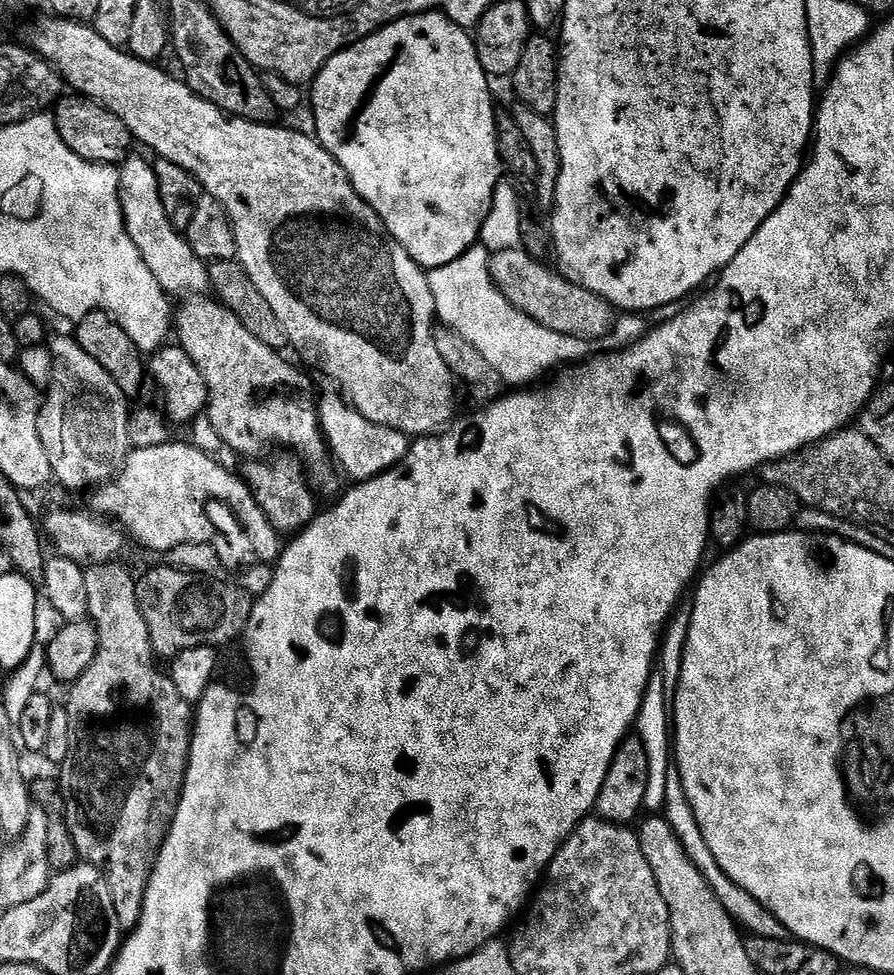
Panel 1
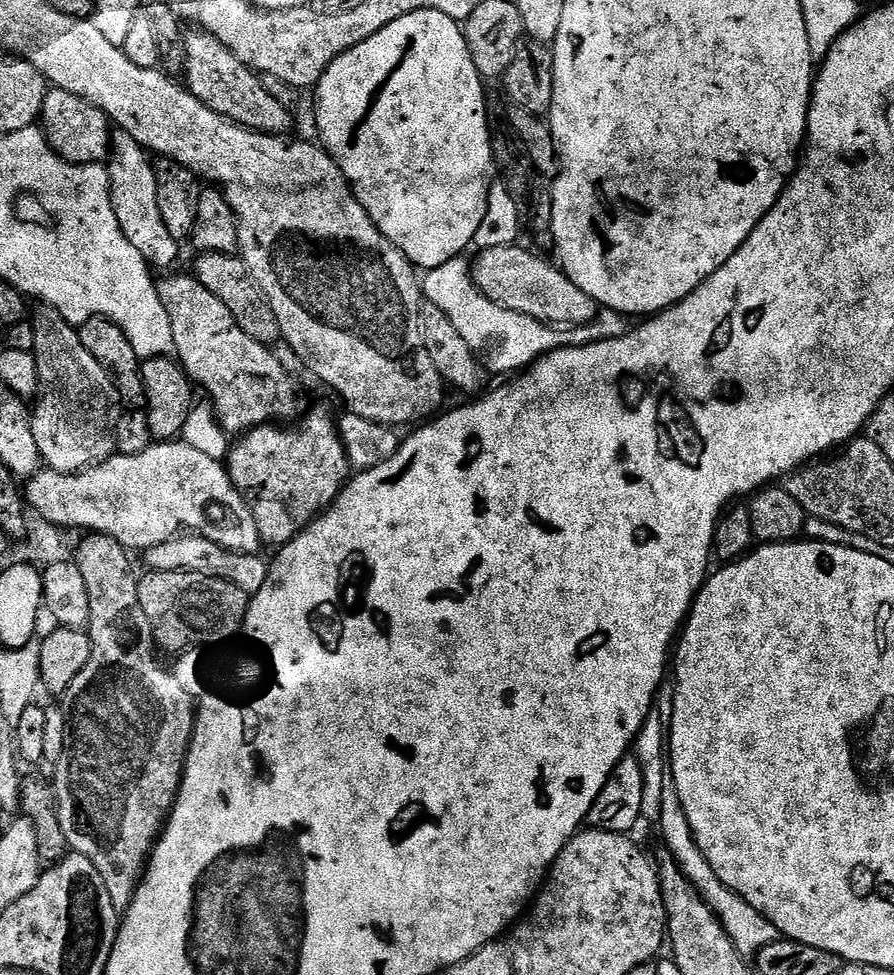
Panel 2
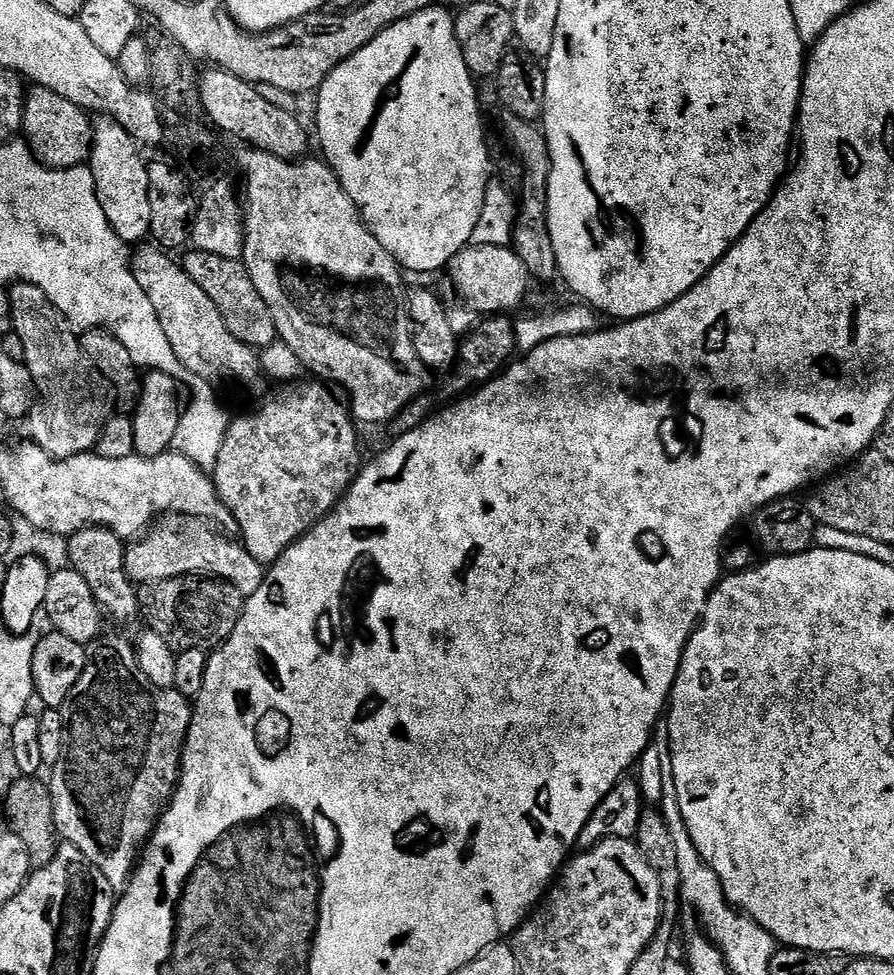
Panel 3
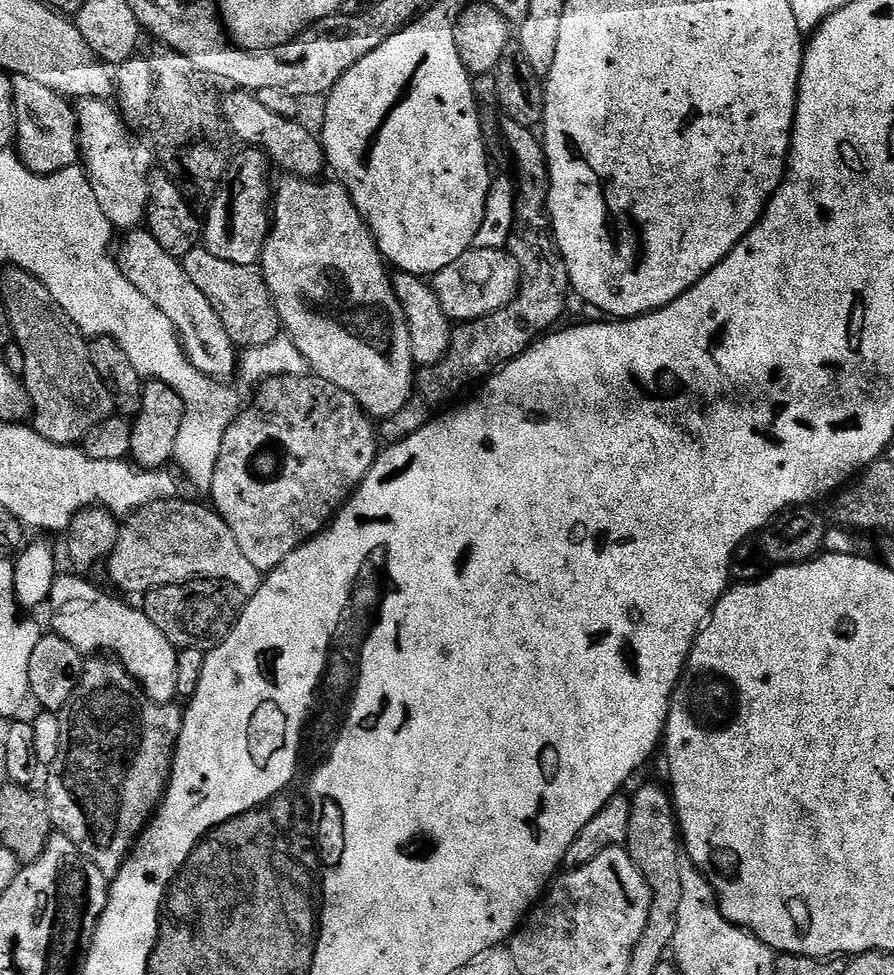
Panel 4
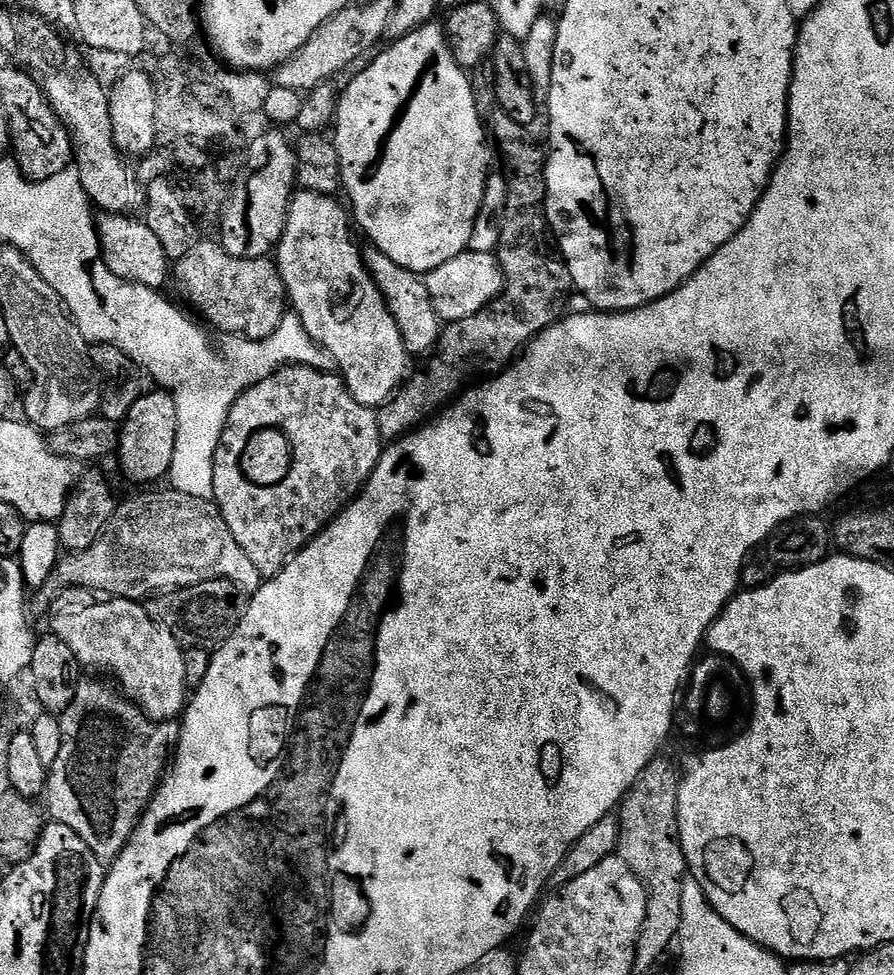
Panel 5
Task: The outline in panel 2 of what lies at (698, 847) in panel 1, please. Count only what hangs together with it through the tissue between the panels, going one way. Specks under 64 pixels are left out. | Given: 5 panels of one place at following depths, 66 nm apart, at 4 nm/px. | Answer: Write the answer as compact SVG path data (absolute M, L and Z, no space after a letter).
M671 770L666 774L664 787L662 810L658 821L660 832L664 835L663 847L676 859L682 874L686 874L686 878L696 887L698 894L712 907L714 914L720 920L720 925L724 927L740 955L745 958L755 957L765 946L781 939L779 930L765 916L758 914L758 910L754 910L750 902L738 898L738 894L734 894L734 890L730 890L730 886L726 886L726 882L722 882L718 874L714 874L710 862L706 862L706 854L702 854L702 850L698 850L698 842L694 842L694 834L690 830L690 822L686 822L686 810L682 810L682 802L678 798L678 786L674 786L674 774Z

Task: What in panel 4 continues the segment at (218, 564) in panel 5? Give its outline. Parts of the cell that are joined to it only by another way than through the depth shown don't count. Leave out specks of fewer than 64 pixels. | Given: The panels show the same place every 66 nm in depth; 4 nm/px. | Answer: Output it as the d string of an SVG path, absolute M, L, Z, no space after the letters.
M159 500L153 504L147 504L144 508L139 508L123 521L116 549L108 555L106 569L108 576L124 592L137 592L143 594L171 584L185 584L187 580L225 580L230 582L244 593L245 597L253 596L260 588L262 574L242 554L242 549L238 546L238 538L226 526L226 522L221 518L216 509L207 503L195 504L192 500Z

